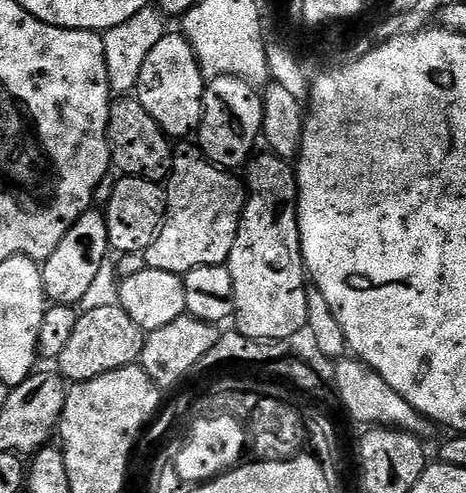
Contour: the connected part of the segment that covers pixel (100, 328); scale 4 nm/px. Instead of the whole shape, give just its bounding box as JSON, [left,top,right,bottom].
[55,303,147,382]

